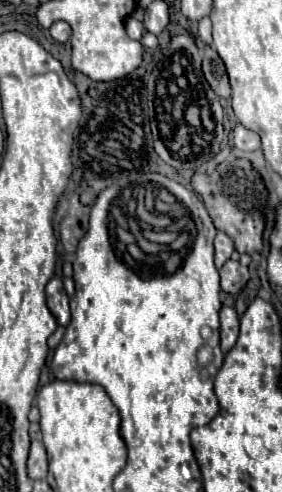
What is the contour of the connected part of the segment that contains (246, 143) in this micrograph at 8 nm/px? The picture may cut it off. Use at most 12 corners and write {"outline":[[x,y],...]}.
{"outline":[[235,125],[233,141],[241,151],[261,149],[255,131]]}

